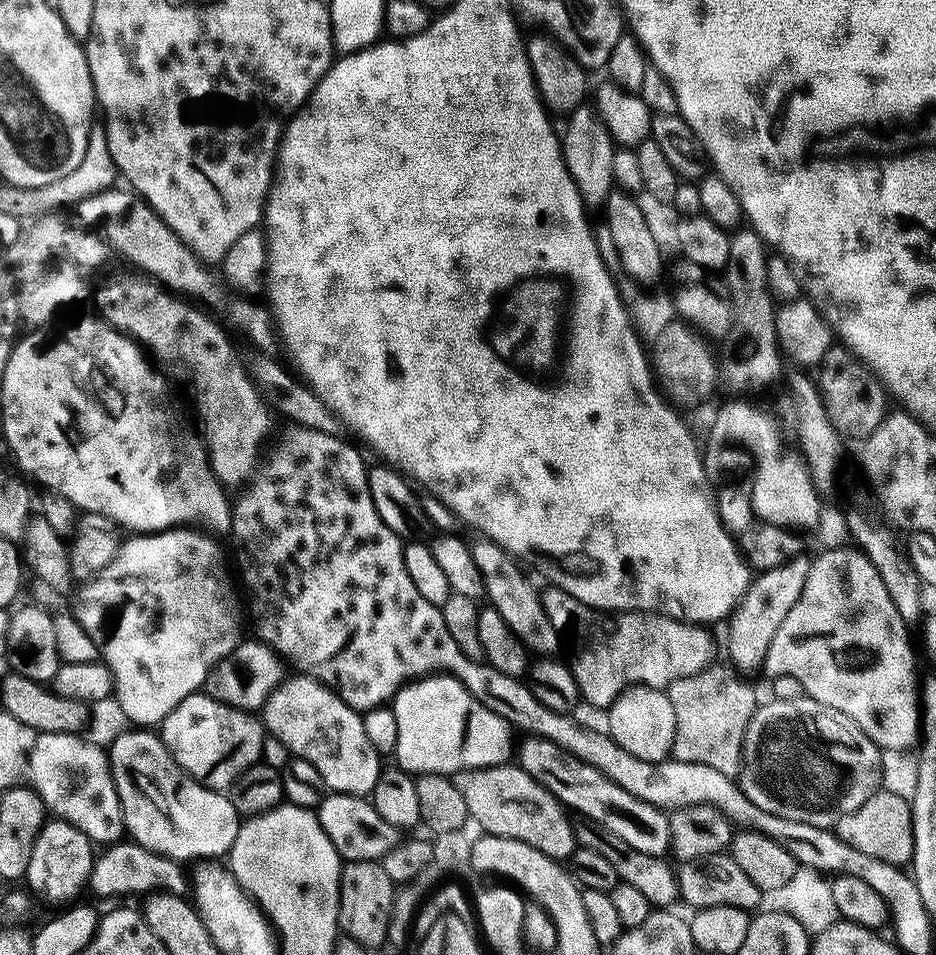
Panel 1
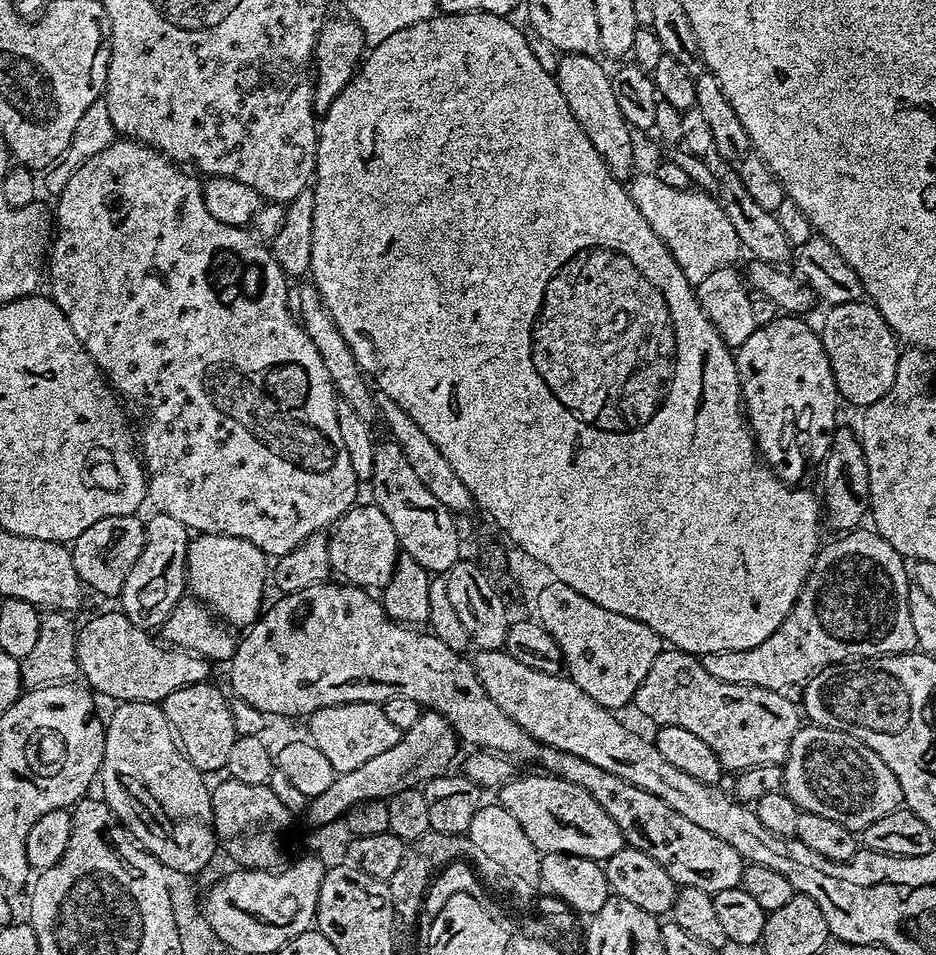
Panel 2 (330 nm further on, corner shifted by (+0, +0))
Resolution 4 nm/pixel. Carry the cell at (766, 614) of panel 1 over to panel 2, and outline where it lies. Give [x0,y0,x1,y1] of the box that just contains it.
[820,426,870,534]

